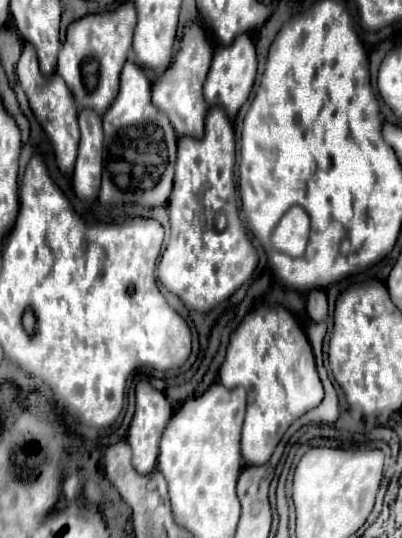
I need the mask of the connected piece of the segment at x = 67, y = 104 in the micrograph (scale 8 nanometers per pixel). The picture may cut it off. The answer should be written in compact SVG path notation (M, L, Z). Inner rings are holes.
M24 42L22 48L22 56L18 60L16 66L16 74L18 80L22 84L22 90L28 96L30 108L36 116L36 120L40 122L40 126L44 128L44 132L48 134L54 152L56 152L56 160L60 170L70 176L74 170L74 162L76 162L76 152L78 152L78 142L80 142L80 130L78 130L78 106L74 102L74 96L70 92L70 88L66 86L64 78L60 78L60 74L52 74L52 76L44 76L38 68L38 58L36 58L36 50L32 44Z

